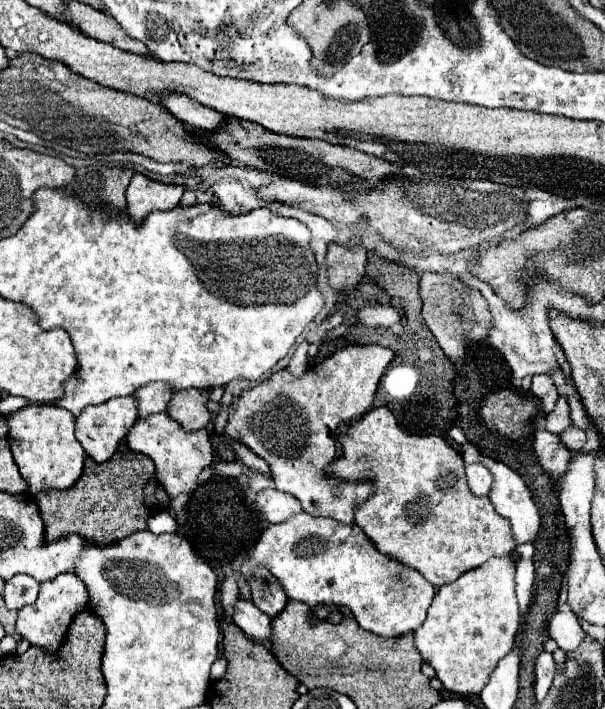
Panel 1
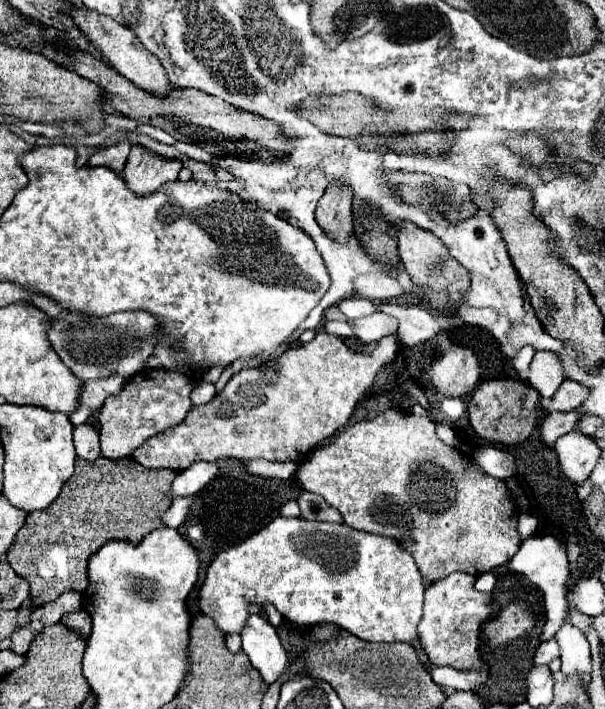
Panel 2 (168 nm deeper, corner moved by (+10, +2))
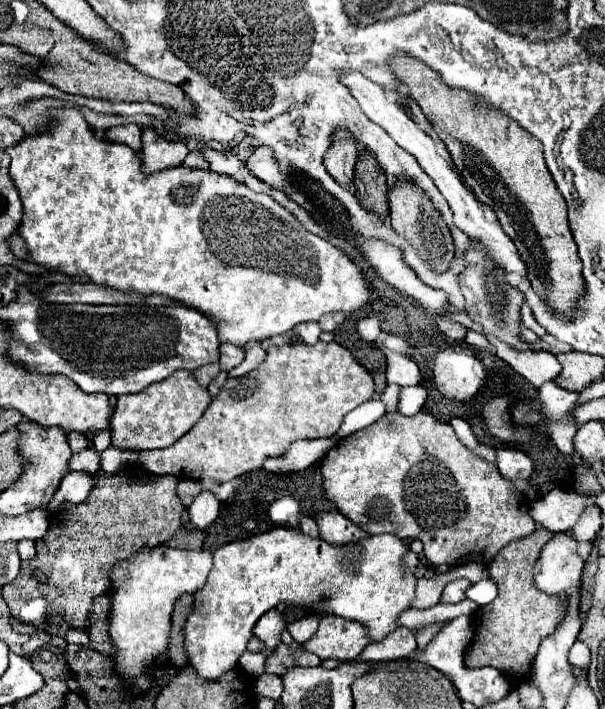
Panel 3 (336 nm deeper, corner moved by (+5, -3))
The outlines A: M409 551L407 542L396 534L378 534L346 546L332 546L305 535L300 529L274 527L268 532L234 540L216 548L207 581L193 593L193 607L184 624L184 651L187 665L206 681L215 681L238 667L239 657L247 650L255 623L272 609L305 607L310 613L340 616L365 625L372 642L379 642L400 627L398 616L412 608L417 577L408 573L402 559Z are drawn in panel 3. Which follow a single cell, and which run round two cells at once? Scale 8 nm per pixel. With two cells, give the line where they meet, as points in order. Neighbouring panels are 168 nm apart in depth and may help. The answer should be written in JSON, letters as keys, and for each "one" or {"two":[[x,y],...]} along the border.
{"A":"one"}

